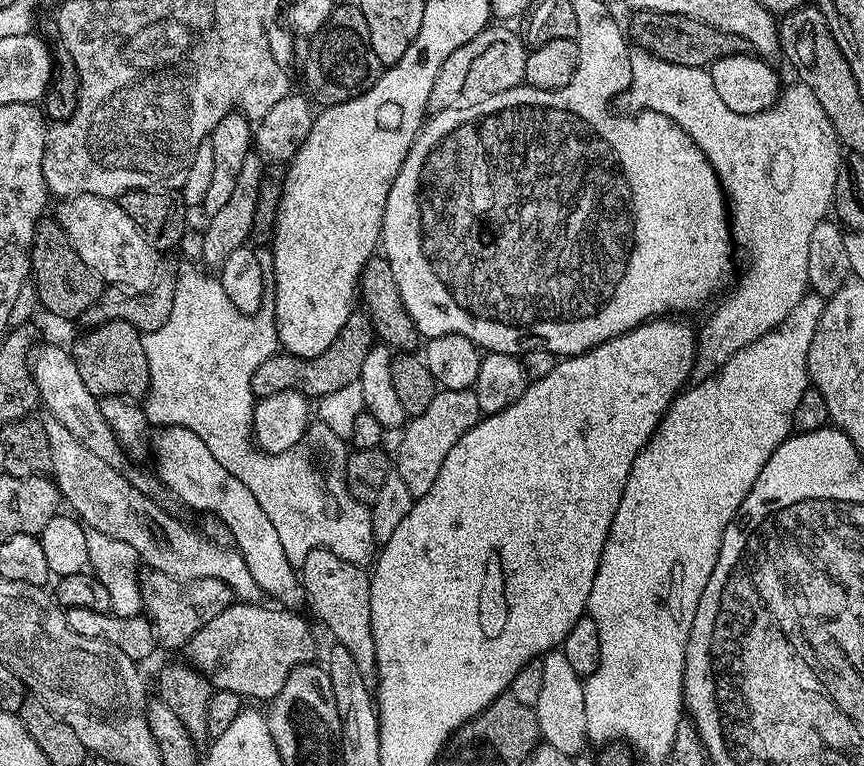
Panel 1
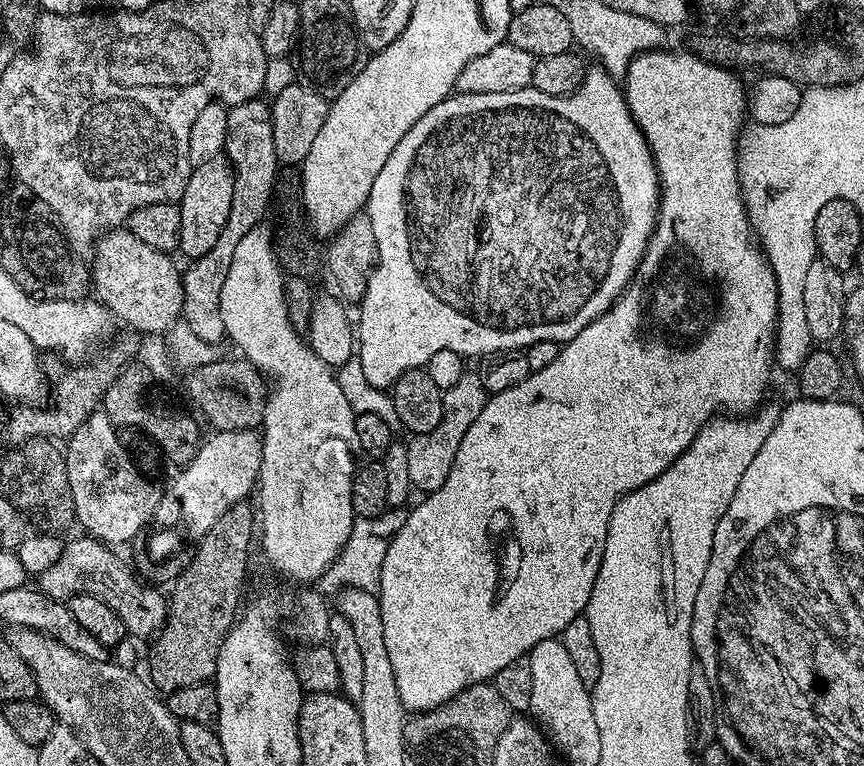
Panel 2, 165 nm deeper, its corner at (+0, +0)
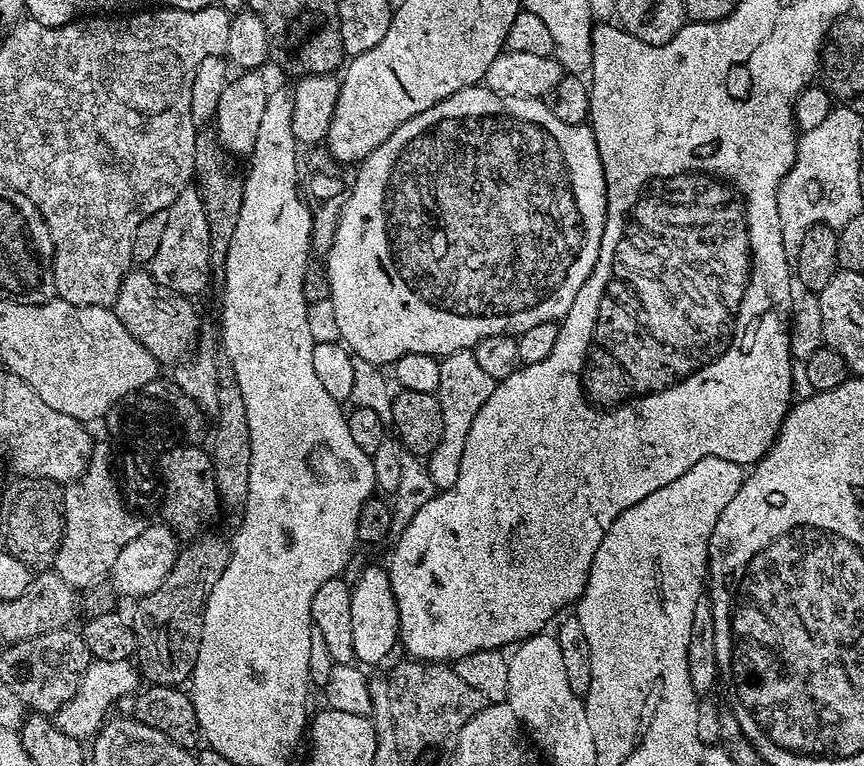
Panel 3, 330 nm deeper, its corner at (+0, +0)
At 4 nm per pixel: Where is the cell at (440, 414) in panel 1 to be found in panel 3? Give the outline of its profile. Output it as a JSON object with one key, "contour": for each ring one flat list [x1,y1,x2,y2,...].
{"contour":[[471,350,455,352,440,360,440,405,442,406,442,438,438,447,426,458,430,478,434,478,437,490,452,488,458,482,458,470,462,467,462,450,466,450,466,434,474,426,478,410,486,403,486,398,494,394,497,381,490,378,478,367,478,358]]}

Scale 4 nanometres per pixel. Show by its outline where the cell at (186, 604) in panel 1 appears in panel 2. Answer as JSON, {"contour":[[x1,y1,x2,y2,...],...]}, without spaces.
{"contour":[[81,536,63,545,58,560,38,576,39,589,55,600,67,601,78,593,102,599,122,619,131,636,149,639,163,628,167,620,168,600,157,587,147,584,114,552,109,545,89,536]]}

